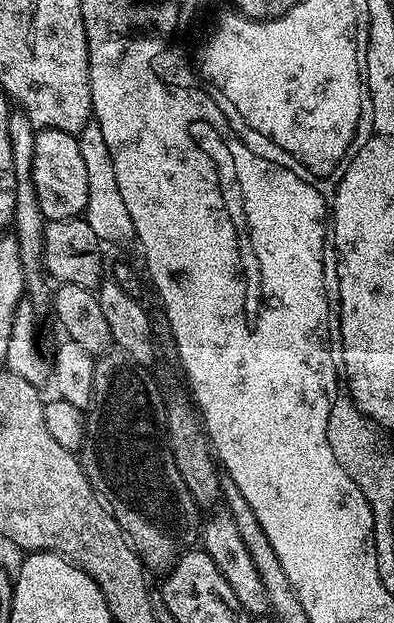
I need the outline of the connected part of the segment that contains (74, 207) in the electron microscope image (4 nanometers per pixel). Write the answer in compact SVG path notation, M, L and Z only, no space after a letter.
M41 129L34 139L32 163L34 195L42 207L45 222L79 217L87 207L87 175L85 162L75 133L57 129Z

